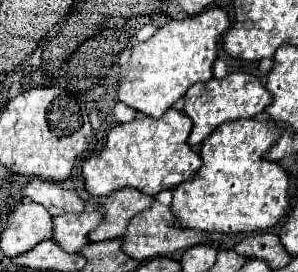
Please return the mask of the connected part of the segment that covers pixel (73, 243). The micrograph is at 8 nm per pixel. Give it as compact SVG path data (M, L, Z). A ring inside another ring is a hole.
M83 211L83 213L65 213L53 217L53 237L61 249L67 253L77 253L83 249L87 241L87 233L93 231L101 223L103 215L99 211Z

